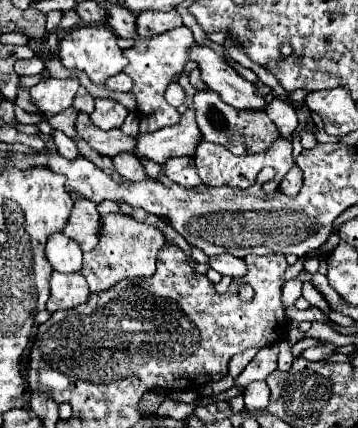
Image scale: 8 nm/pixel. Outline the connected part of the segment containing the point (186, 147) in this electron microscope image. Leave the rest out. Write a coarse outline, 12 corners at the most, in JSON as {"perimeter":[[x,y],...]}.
{"perimeter":[[194,109],[177,126],[139,134],[135,156],[163,164],[203,142]]}

